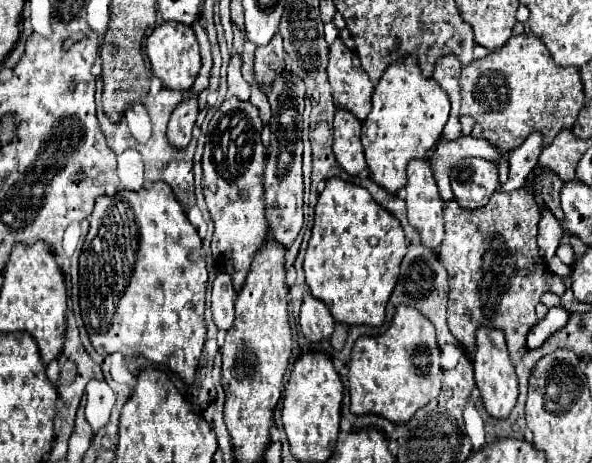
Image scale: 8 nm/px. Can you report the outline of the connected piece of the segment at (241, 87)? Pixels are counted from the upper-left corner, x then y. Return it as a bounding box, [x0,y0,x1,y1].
[227,52,249,100]

